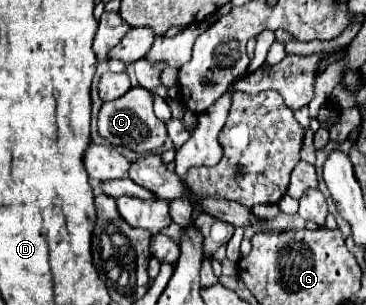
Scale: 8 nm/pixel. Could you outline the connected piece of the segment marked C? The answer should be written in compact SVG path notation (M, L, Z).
M133 86L125 96L113 100L113 102L105 102L99 110L97 116L97 126L99 126L99 134L107 144L113 146L125 146L137 154L145 154L145 152L155 152L159 150L165 140L167 140L167 130L165 124L161 120L157 120L155 112L153 112L153 104L151 104L151 92L141 88L141 86Z

